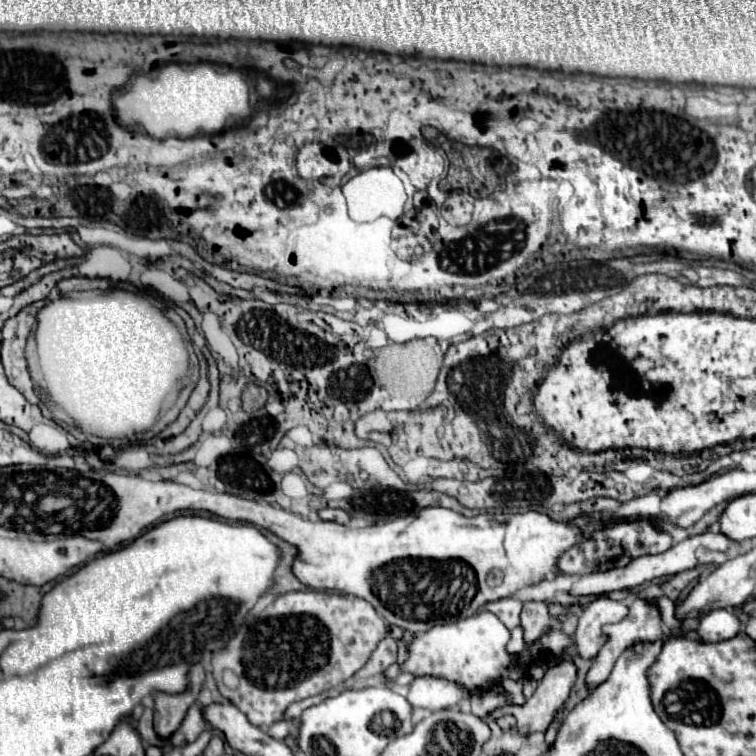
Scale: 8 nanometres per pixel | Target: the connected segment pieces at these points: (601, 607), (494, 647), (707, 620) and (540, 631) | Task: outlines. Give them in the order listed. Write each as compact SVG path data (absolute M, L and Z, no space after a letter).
M603 596L595 598L583 610L583 616L579 618L579 624L577 624L577 632L575 632L577 654L583 660L595 658L595 654L599 652L599 648L605 642L605 638L601 634L601 628L605 624L619 622L625 616L627 616L627 606L623 602L617 602L617 600L611 600L611 598L603 598Z
M481 612L453 624L435 626L423 634L415 634L413 642L409 644L409 658L401 668L417 676L427 674L459 682L467 686L473 694L477 694L483 692L487 688L487 682L491 680L517 680L521 676L517 672L515 660L511 660L511 656L505 652L505 644L509 642L509 638L509 630L505 628L505 624L499 622L497 616L493 616L491 612Z
M717 608L717 610L707 612L701 618L697 632L703 642L731 640L741 632L741 620L733 612L729 612L725 608Z
M527 602L527 604L523 604L521 626L523 626L525 644L531 646L555 626L555 620L545 602Z

